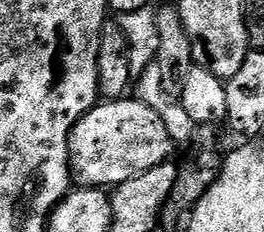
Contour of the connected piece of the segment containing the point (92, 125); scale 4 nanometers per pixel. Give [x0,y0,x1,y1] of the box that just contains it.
[71,99,173,187]

